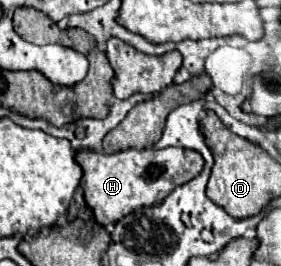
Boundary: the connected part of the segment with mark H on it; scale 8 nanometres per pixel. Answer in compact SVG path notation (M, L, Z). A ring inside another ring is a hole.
M144 148L144 150L122 150L118 154L98 154L92 150L76 152L76 162L82 168L82 190L84 200L92 208L98 224L106 226L118 222L130 212L160 204L176 186L192 180L204 168L204 160L196 150L188 148Z

